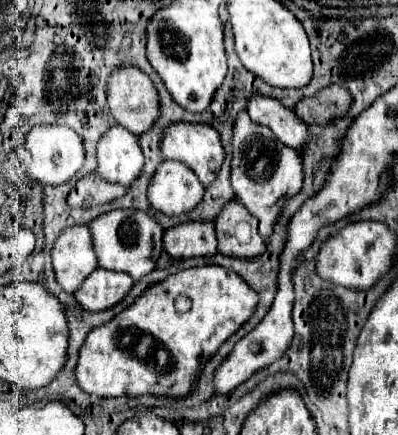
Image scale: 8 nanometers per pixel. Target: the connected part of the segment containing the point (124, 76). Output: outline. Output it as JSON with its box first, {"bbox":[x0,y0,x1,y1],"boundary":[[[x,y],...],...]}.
{"bbox":[108,68,160,134],"boundary":[[[118,68],[112,72],[108,82],[108,106],[112,110],[112,116],[116,122],[124,128],[128,128],[134,134],[144,134],[154,126],[154,120],[158,120],[160,104],[158,104],[158,90],[154,88],[148,74],[144,74],[138,68]]]}

